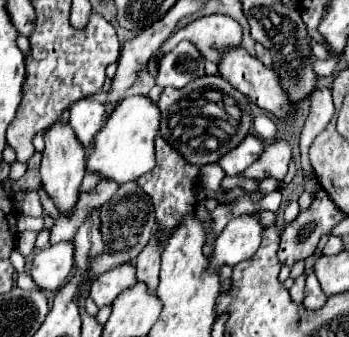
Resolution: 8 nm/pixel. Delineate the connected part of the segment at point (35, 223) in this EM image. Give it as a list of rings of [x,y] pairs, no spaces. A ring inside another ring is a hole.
[[[20,214],[17,223],[18,233],[23,232],[24,230],[32,230],[39,232],[44,228],[44,220],[42,217],[29,217]]]

